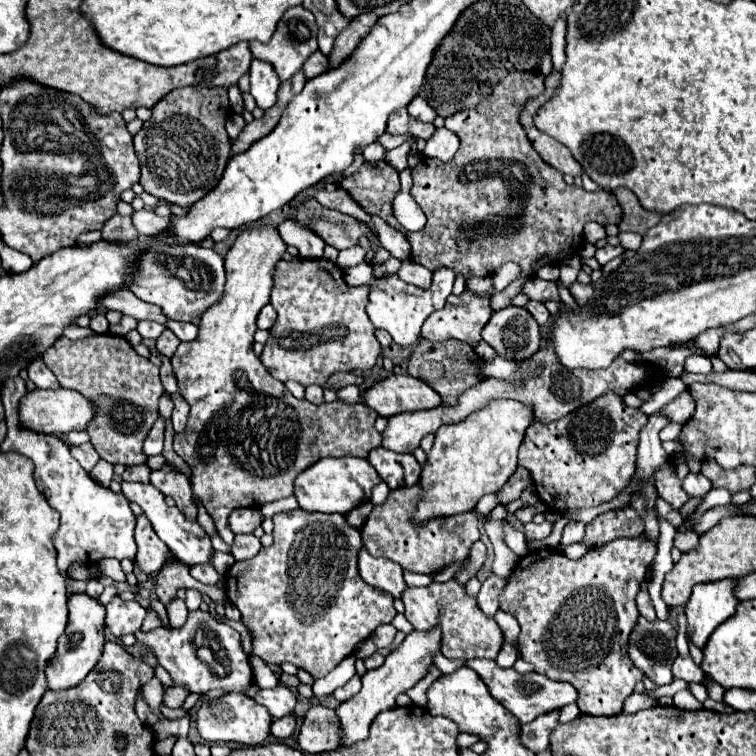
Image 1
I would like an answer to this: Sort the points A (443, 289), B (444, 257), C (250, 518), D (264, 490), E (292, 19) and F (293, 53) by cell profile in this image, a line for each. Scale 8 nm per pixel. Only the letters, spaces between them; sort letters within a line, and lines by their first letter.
A
B
C
D
E F

